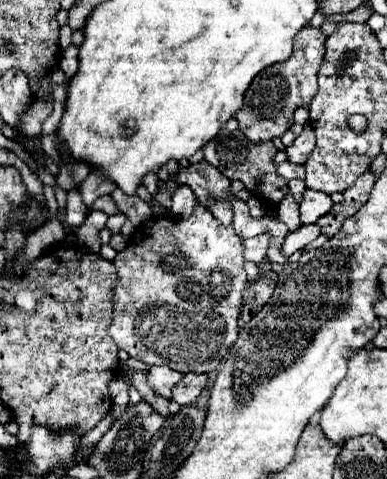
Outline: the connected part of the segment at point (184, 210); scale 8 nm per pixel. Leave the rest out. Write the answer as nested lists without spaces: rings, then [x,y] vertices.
[[[180,185],[172,195],[172,213],[178,217],[188,217],[196,207],[196,196],[188,185]]]

